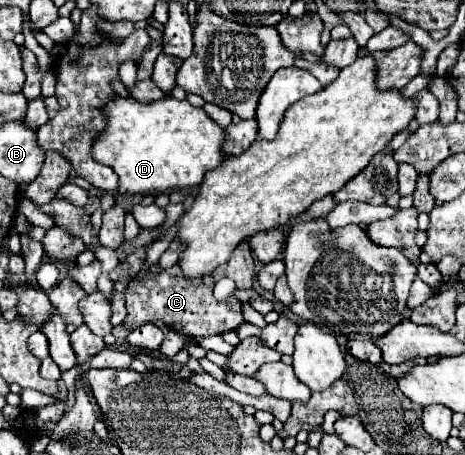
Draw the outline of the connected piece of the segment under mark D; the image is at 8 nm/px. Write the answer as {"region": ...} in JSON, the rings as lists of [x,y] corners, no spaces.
{"region":[[[166,96],[158,102],[142,104],[134,98],[116,98],[104,110],[108,114],[108,124],[104,134],[98,136],[94,142],[94,160],[110,166],[120,176],[118,192],[144,194],[194,188],[202,184],[202,178],[208,170],[218,168],[226,160],[226,154],[222,152],[226,132],[214,120],[210,120],[204,108],[194,108],[188,104],[188,100],[180,102],[172,96]]]}

